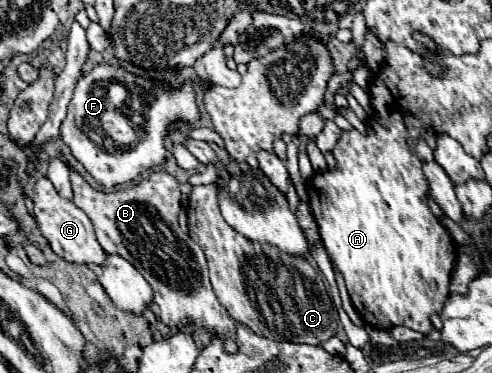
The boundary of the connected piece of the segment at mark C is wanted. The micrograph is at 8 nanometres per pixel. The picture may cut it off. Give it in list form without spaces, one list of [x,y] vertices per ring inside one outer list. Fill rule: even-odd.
[[[216,183],[198,185],[192,189],[190,203],[188,203],[188,227],[190,227],[192,241],[198,243],[206,255],[212,287],[220,303],[226,307],[226,311],[230,313],[234,321],[250,327],[256,335],[262,335],[272,341],[322,345],[332,335],[336,335],[338,325],[336,325],[334,305],[332,305],[332,299],[328,297],[328,291],[318,271],[304,257],[284,253],[274,245],[250,241],[242,237],[236,229],[230,229],[230,225],[226,225],[220,213],[220,207],[218,207],[218,185]]]

